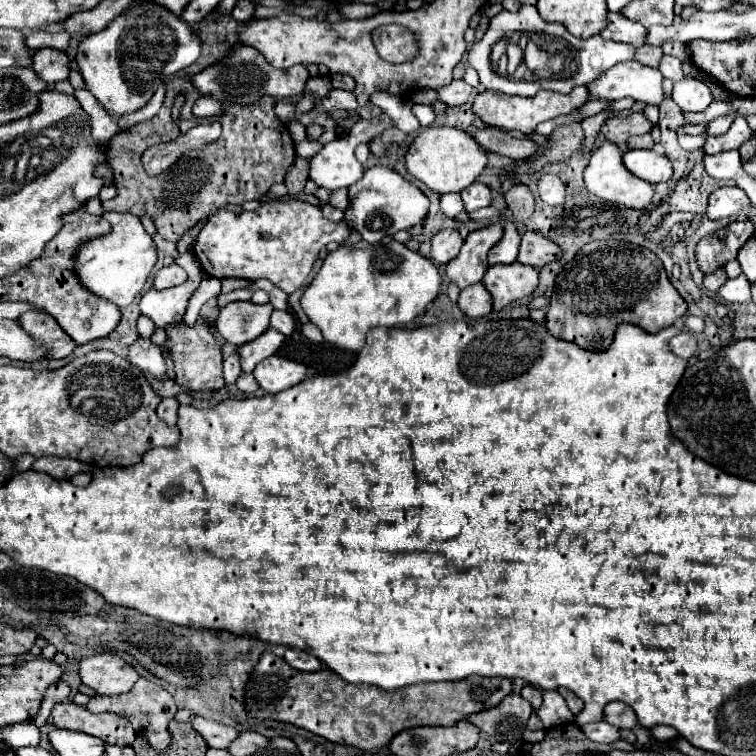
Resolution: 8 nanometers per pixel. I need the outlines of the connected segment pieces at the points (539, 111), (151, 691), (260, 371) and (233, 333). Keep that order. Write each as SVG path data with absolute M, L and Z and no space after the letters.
M585 85L575 87L567 95L559 95L559 93L551 93L551 91L539 91L533 97L519 97L519 95L505 95L499 91L483 91L473 101L473 113L489 127L499 127L499 129L507 129L507 131L517 129L523 133L531 133L541 121L555 119L559 115L569 115L571 111L583 107L587 99L589 97L587 97Z
M139 679L135 683L135 687L127 693L121 693L121 695L103 695L103 697L91 697L91 701L87 703L87 709L91 713L105 713L105 711L111 711L111 713L123 713L133 725L135 725L135 731L143 737L147 737L149 745L155 749L155 751L167 751L169 745L171 745L171 733L167 729L169 721L175 717L175 711L177 711L177 705L171 697L171 693L161 687L159 683L153 683L153 681L147 681L147 679Z
M271 355L269 359L261 361L255 367L253 375L255 375L255 379L257 379L257 383L263 391L279 393L279 391L283 391L287 387L293 387L299 381L303 381L305 371L307 371L307 367L303 363Z
M233 301L219 311L215 327L227 343L241 347L269 329L271 313L271 303L257 305L253 301Z

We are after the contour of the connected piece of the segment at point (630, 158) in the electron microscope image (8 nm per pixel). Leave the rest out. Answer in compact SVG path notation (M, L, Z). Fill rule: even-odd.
M651 149L651 151L627 151L623 161L625 161L625 167L633 175L637 175L653 185L669 181L673 177L671 161L667 159L665 153L659 153L655 149Z

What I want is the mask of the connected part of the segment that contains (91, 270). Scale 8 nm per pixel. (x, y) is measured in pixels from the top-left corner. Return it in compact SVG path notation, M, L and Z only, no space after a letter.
M107 213L105 219L111 223L111 231L79 245L75 253L75 275L91 293L123 309L131 305L133 299L143 291L143 285L157 261L157 253L155 243L143 229L139 217L131 213Z

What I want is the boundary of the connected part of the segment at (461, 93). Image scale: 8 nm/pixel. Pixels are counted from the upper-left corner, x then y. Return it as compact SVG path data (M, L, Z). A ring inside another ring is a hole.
M459 79L459 81L451 81L449 85L437 89L437 99L441 103L445 103L447 107L457 107L457 105L463 105L469 101L471 91L473 89L463 79Z

